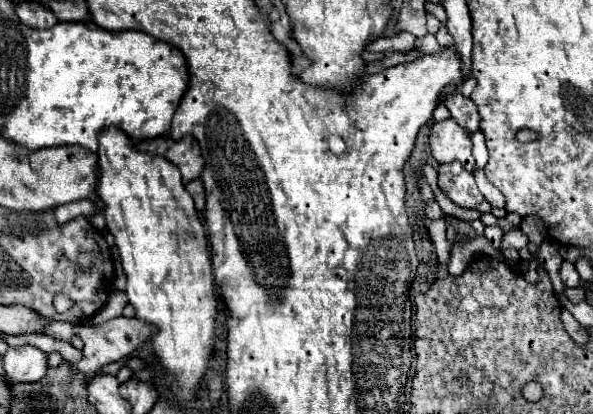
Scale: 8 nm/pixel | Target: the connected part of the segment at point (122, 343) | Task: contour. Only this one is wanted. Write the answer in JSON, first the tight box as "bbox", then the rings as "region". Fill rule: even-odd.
{"bbox":[46,317,154,377],"region":[[[116,317],[116,319],[102,323],[102,325],[72,325],[72,323],[64,323],[64,321],[48,321],[46,323],[46,335],[54,337],[54,339],[70,341],[74,335],[78,335],[84,341],[82,359],[78,363],[74,363],[72,369],[76,373],[86,375],[86,377],[92,373],[98,373],[108,363],[128,357],[134,349],[138,349],[150,337],[150,333],[154,333],[154,329],[150,325],[146,325],[140,319],[126,319],[126,317]]]}

